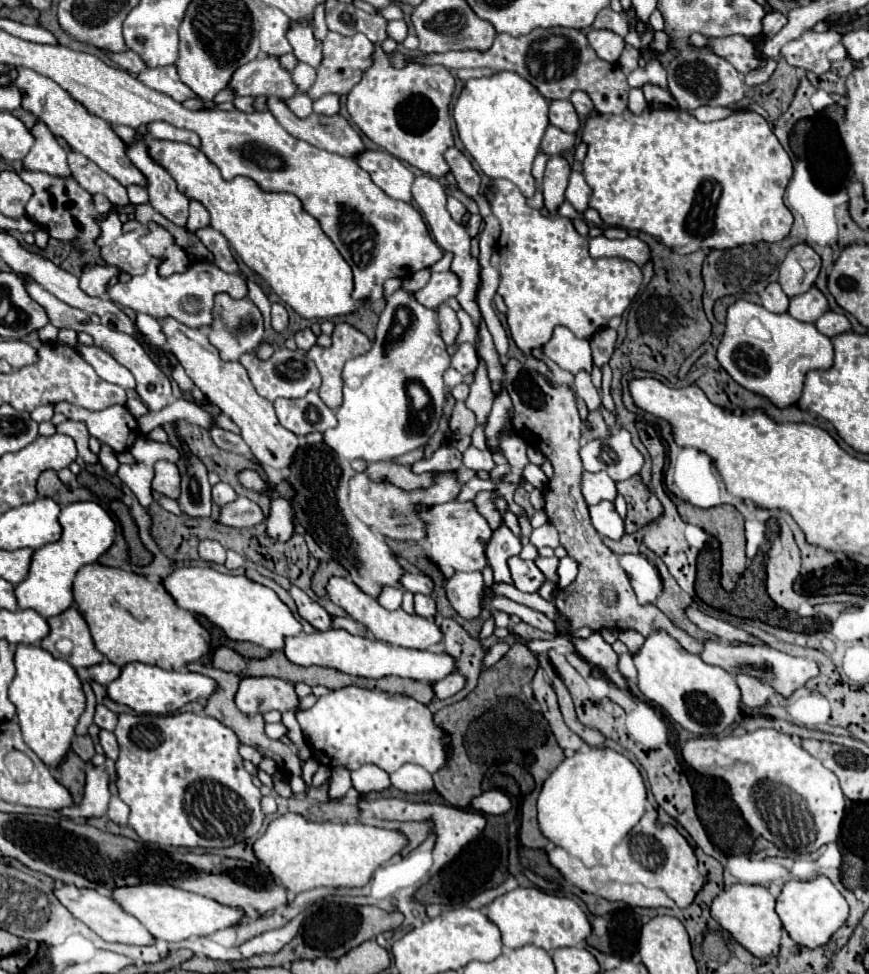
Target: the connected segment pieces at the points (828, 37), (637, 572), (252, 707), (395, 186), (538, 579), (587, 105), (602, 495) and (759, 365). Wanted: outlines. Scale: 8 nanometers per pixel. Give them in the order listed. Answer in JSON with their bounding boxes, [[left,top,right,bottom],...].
[[782,29,842,75],[620,553,662,605],[238,677,298,715],[358,151,414,203],[508,555,544,593],[570,91,594,117],[582,471,616,505],[716,301,832,407]]

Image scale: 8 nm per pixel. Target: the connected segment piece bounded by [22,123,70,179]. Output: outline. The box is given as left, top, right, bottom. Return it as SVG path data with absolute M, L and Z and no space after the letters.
M38 123L34 129L34 135L38 135L32 151L26 155L24 169L28 171L42 171L60 179L70 177L68 161L66 161L66 151L58 145L54 135L44 123Z

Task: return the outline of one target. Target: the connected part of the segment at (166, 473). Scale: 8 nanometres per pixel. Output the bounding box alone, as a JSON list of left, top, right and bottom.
[152,461,180,499]

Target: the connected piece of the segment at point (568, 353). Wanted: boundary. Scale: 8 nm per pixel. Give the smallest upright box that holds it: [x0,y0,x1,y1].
[542,327,592,373]

